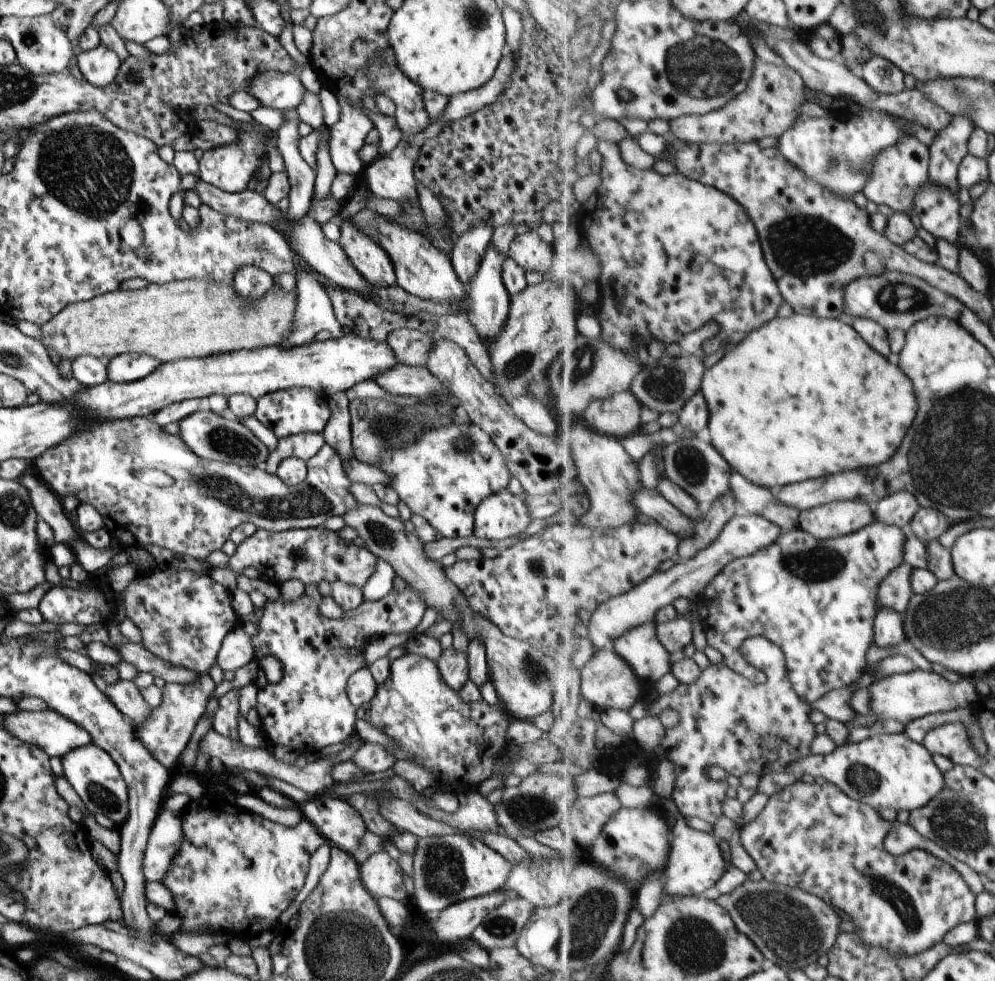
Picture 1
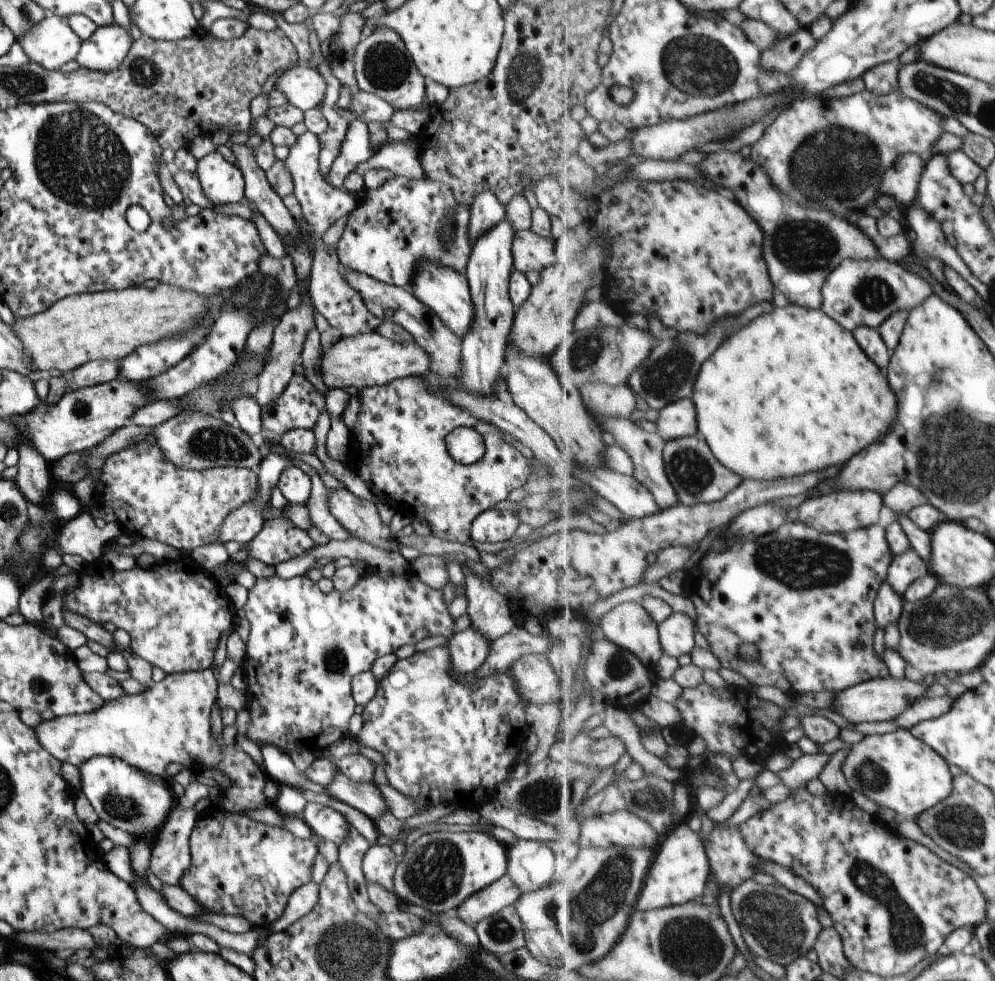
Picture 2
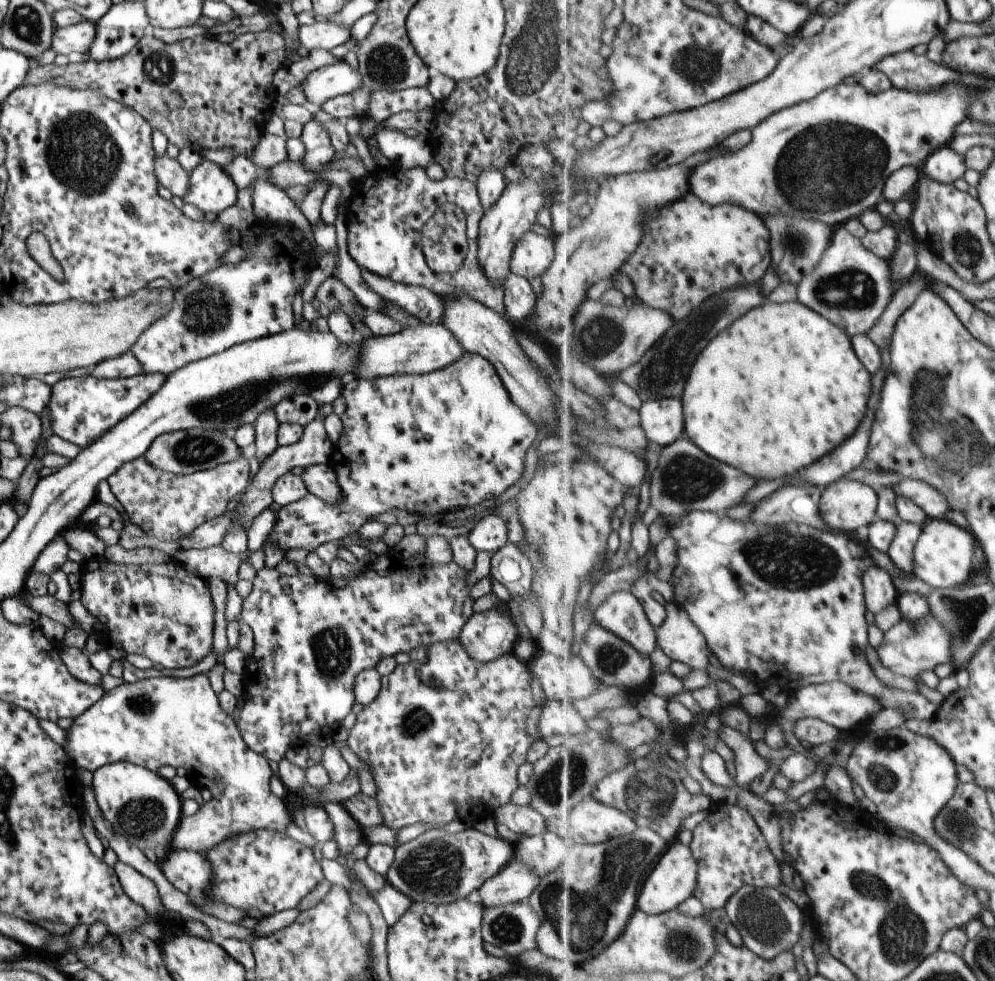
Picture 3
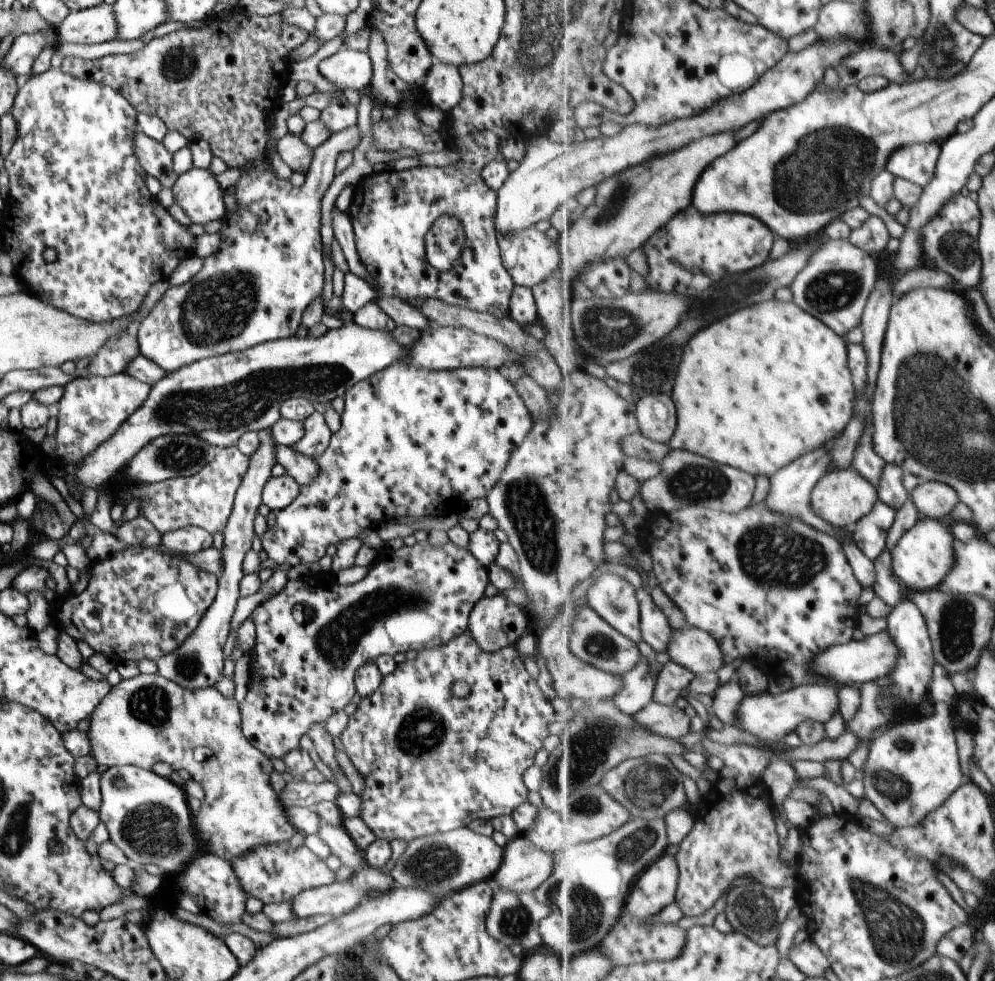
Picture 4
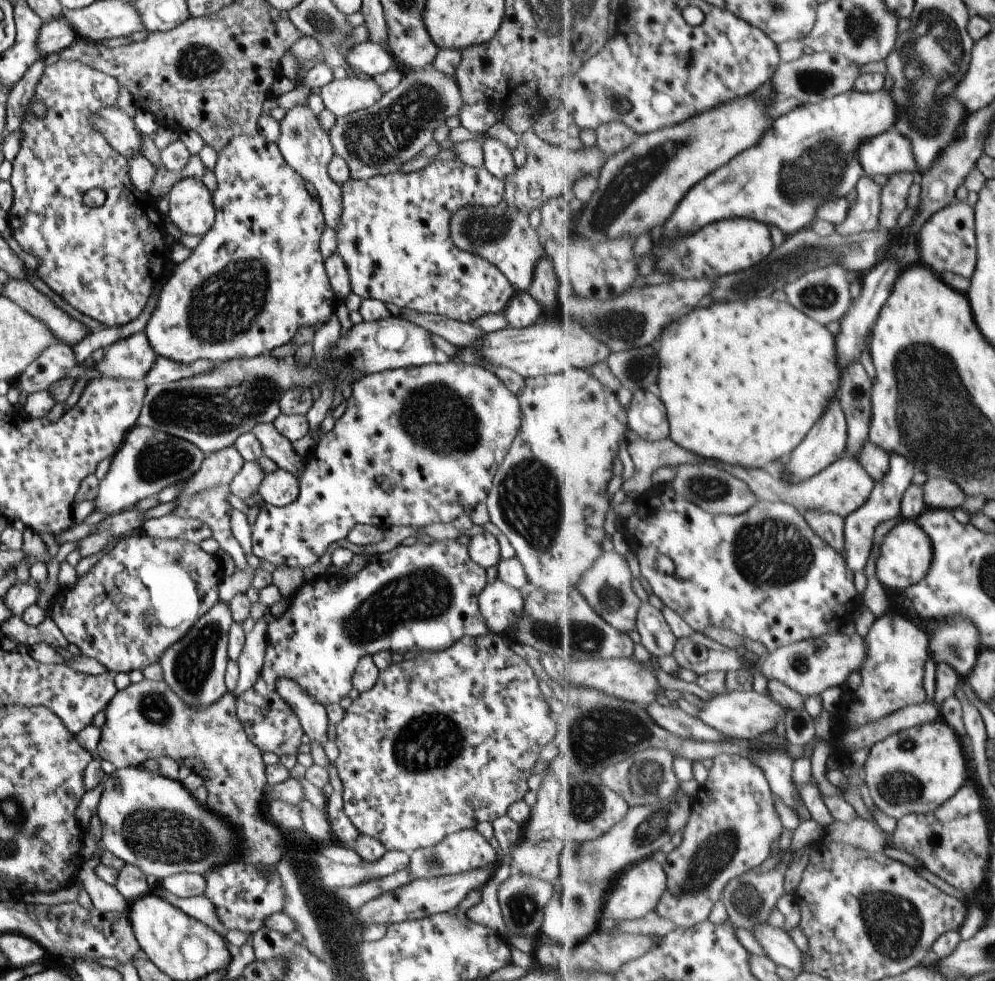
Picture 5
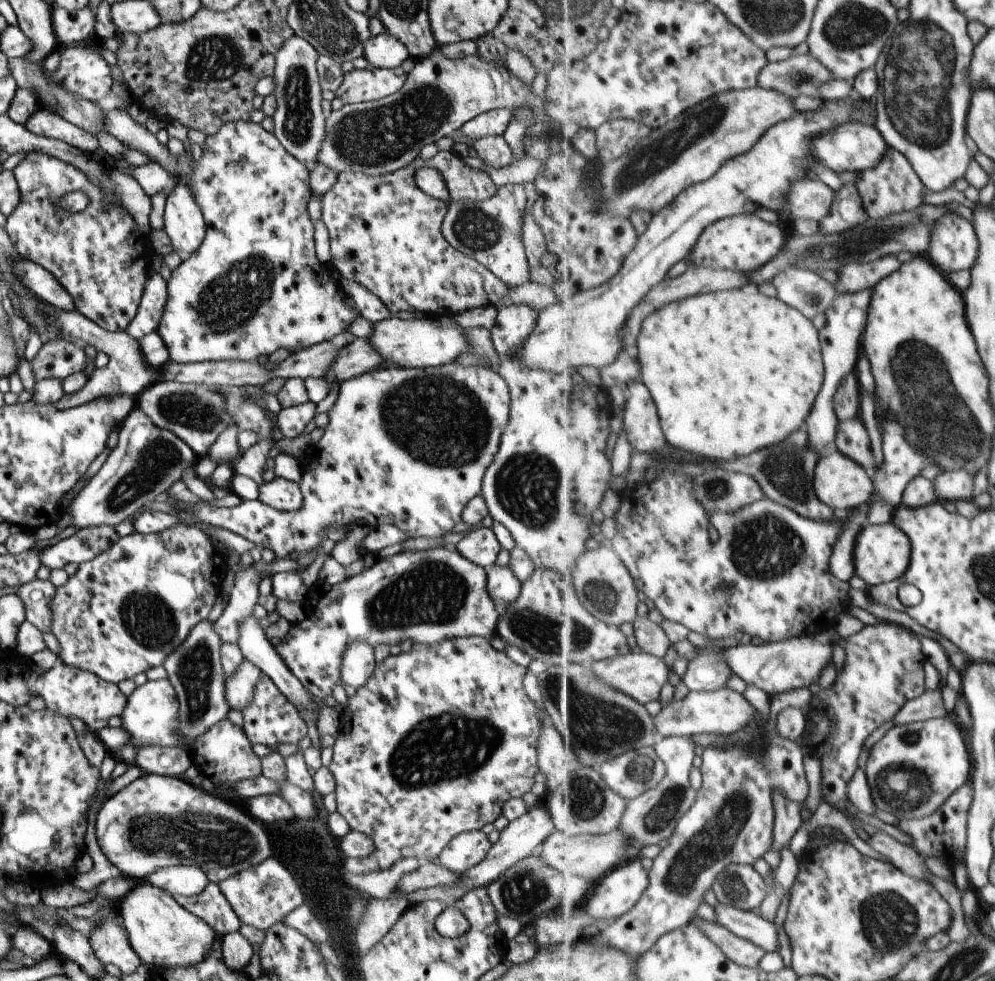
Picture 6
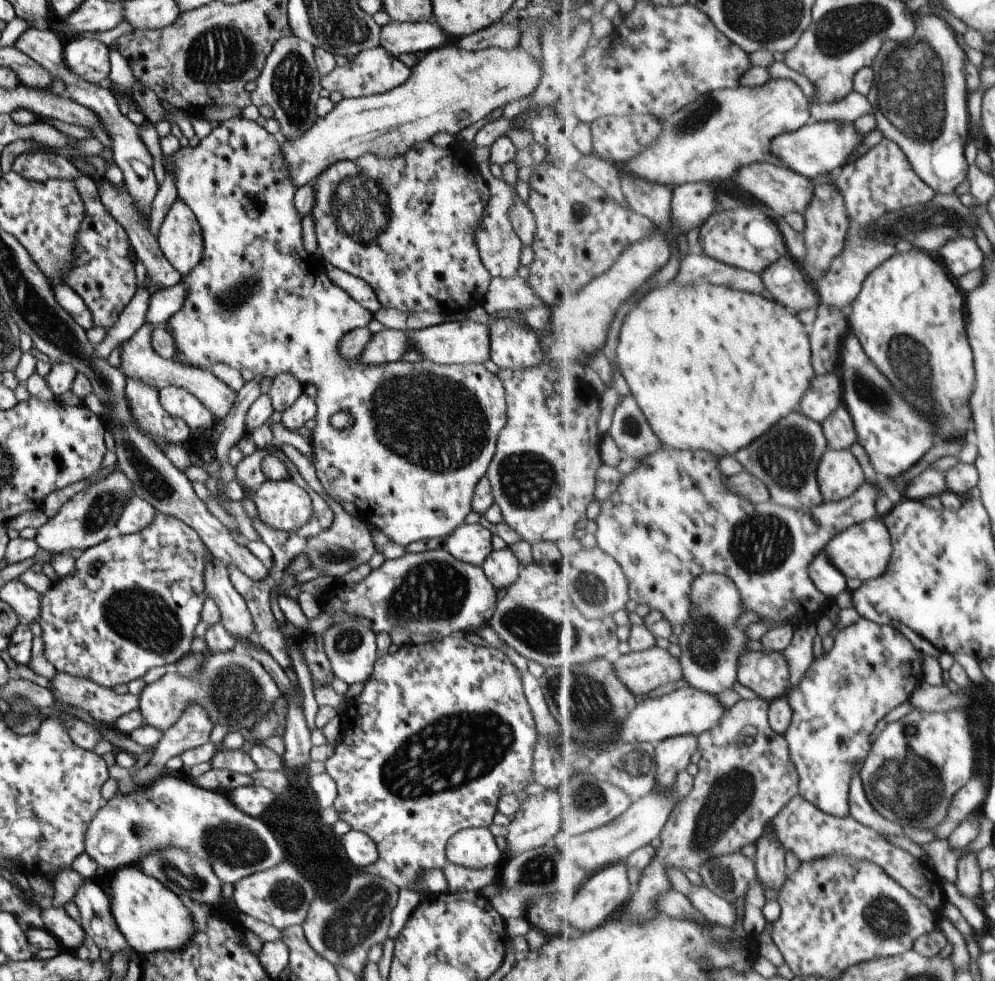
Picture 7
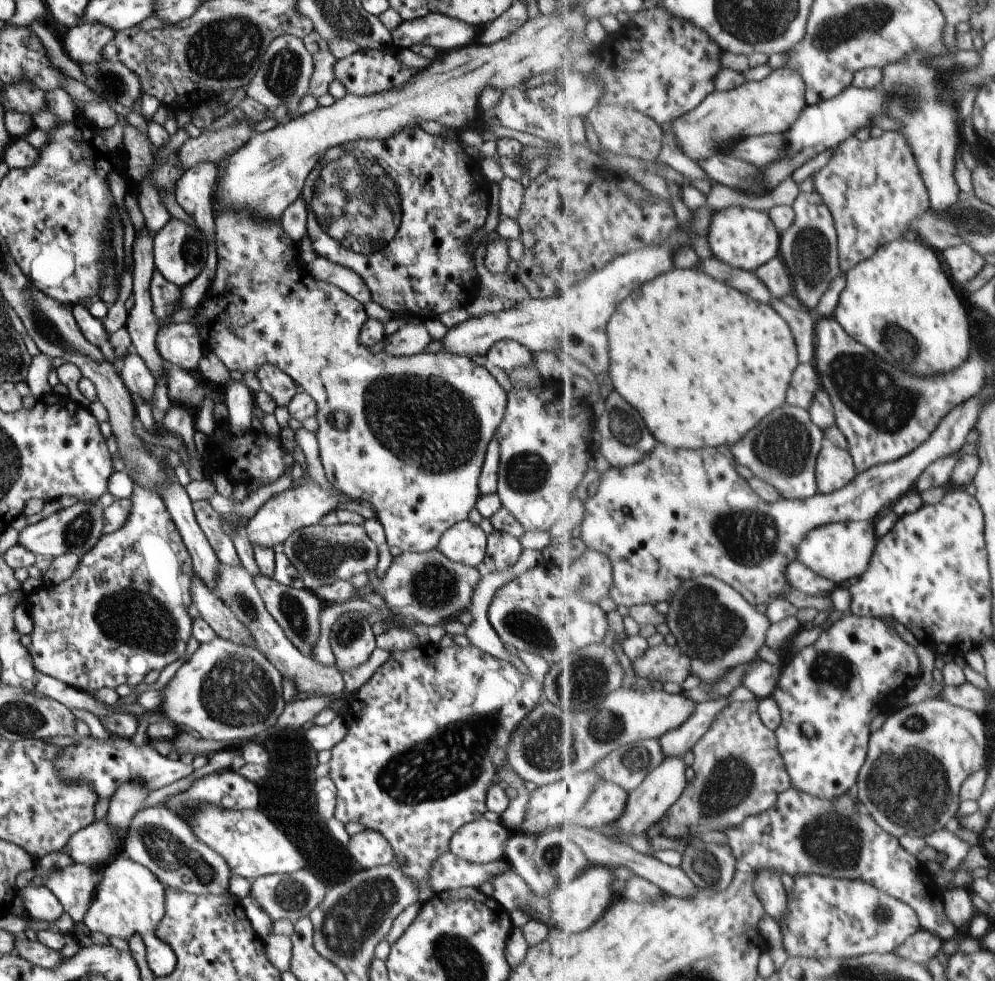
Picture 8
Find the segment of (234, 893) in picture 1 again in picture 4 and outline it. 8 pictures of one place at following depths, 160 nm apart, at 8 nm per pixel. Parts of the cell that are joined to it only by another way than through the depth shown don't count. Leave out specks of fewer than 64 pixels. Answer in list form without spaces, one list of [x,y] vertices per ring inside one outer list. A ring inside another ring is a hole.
[[[288,841],[254,846],[245,854],[237,855],[229,862],[236,876],[238,887],[246,898],[253,896],[263,905],[290,902],[301,891],[316,889],[334,880],[333,873],[305,845],[293,848]]]

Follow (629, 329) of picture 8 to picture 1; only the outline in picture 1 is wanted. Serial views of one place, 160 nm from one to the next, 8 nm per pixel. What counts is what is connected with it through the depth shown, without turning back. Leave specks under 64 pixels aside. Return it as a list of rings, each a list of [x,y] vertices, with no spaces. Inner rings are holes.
[[[795,313],[790,317],[777,316],[767,325],[749,333],[739,345],[725,354],[710,369],[707,369],[702,380],[701,392],[708,400],[710,408],[710,442],[727,459],[733,472],[741,473],[754,485],[768,489],[778,489],[787,485],[800,483],[809,478],[820,479],[829,474],[839,474],[847,470],[861,470],[873,468],[887,462],[905,440],[909,428],[915,422],[919,410],[918,394],[914,382],[906,372],[894,363],[889,357],[875,350],[860,334],[855,327],[841,319],[830,319],[818,314]]]

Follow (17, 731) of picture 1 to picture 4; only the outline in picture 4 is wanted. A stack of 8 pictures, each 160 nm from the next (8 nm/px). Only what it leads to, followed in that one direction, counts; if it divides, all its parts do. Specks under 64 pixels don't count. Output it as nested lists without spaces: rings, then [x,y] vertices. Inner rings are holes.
[[[157,672],[153,674],[138,673],[137,676],[131,679],[121,679],[117,684],[110,686],[109,692],[107,692],[104,698],[101,699],[99,704],[92,710],[88,719],[89,726],[85,732],[90,748],[88,755],[95,760],[97,765],[101,764],[101,766],[107,767],[133,765],[149,770],[155,762],[166,762],[173,771],[183,768],[183,770],[189,774],[190,778],[201,786],[204,797],[200,800],[199,810],[194,815],[191,814],[192,826],[196,833],[196,840],[201,846],[201,852],[207,852],[227,862],[231,862],[232,858],[237,858],[237,855],[245,854],[245,851],[251,850],[254,846],[288,841],[291,836],[293,836],[295,830],[289,824],[288,818],[284,813],[285,810],[282,808],[282,804],[278,799],[278,793],[271,788],[269,782],[269,775],[271,771],[273,771],[271,759],[267,758],[262,752],[259,752],[259,750],[254,749],[253,746],[245,740],[240,729],[240,712],[237,701],[233,698],[221,696],[214,686],[203,687],[195,690],[195,693],[193,693],[175,684],[175,682],[163,678]]]

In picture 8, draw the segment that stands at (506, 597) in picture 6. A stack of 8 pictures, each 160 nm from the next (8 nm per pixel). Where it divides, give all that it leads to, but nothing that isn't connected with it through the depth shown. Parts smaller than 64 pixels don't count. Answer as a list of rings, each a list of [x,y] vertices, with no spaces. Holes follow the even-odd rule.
[[[495,529],[486,536],[486,551],[480,569],[484,571],[504,571],[511,568],[522,551],[517,538]]]

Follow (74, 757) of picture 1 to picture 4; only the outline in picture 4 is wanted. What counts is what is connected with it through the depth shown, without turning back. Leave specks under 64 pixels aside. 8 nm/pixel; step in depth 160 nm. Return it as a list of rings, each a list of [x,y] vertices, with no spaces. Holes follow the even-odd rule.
[[[133,765],[107,767],[99,777],[100,807],[98,819],[105,825],[108,839],[126,856],[131,865],[143,867],[155,864],[166,880],[182,871],[182,868],[199,852],[192,826],[191,812],[183,788],[175,786],[167,777],[160,777],[149,770]]]

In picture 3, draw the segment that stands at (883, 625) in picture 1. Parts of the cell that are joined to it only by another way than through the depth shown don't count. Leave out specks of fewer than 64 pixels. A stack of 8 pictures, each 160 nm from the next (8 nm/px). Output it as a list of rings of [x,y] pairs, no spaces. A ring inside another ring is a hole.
[[[873,566],[864,574],[868,610],[874,615],[891,605],[899,604],[899,590],[887,569]]]

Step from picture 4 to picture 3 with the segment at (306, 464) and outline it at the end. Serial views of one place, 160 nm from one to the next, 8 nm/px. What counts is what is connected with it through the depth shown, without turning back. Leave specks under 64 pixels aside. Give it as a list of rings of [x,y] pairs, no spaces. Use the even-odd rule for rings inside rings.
[[[327,464],[304,467],[299,476],[308,492],[323,502],[338,505],[342,501],[343,495],[335,473]]]

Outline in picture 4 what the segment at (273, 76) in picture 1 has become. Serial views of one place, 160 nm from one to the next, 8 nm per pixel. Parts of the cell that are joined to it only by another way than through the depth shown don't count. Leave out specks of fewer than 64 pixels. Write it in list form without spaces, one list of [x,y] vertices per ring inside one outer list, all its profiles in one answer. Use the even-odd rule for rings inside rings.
[[[340,47],[317,65],[321,78],[327,80],[332,90],[366,90],[372,77],[372,62],[367,52]]]

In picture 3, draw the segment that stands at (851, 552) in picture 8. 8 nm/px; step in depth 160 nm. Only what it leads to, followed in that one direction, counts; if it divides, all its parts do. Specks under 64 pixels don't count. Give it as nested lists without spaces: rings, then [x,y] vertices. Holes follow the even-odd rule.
[[[929,519],[915,545],[914,563],[916,576],[938,589],[961,587],[969,583],[976,571],[973,569],[975,548],[979,540],[971,532],[945,519]]]

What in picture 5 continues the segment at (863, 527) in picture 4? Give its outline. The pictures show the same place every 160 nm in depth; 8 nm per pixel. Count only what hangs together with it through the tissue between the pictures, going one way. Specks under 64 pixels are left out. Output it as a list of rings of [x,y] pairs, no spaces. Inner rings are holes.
[[[891,455],[890,461],[891,466],[888,475],[880,483],[876,483],[876,488],[873,489],[869,500],[859,510],[856,510],[855,513],[845,519],[845,558],[848,565],[855,572],[863,572],[866,569],[874,547],[874,536],[877,527],[893,519],[901,520],[904,494],[912,485],[911,480],[913,480],[913,476],[918,470],[914,463],[901,455]]]

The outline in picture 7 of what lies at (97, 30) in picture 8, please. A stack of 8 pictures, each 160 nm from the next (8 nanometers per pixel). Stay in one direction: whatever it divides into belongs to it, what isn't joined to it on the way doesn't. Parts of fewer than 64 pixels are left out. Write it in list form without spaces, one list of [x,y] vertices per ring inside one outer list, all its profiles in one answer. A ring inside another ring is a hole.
[[[89,38],[69,40],[62,48],[65,66],[78,78],[90,85],[98,85],[110,71],[108,47]]]

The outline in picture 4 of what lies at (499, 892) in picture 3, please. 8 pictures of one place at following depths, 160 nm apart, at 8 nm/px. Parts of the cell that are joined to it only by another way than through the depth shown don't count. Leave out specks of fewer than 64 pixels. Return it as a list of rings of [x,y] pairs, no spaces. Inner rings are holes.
[[[524,835],[506,841],[502,851],[501,864],[489,879],[495,890],[526,893],[545,882],[553,854],[533,846]]]

